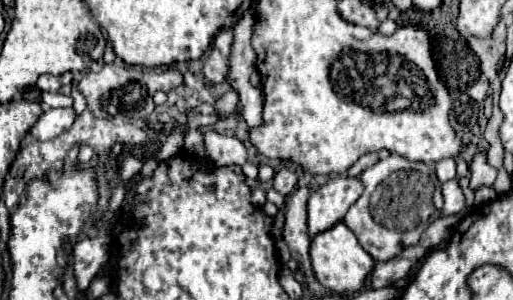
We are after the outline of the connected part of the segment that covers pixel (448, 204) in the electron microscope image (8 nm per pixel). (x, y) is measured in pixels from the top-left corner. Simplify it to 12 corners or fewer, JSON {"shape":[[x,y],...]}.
{"shape":[[457,177],[443,183],[441,215],[457,215],[465,197]]}

